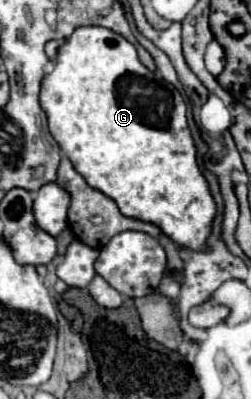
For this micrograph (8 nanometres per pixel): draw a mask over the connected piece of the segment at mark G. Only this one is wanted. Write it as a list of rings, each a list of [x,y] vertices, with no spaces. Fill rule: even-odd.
[[[79,27],[79,29],[75,29],[75,33],[69,39],[65,39],[65,43],[59,47],[59,55],[57,55],[57,61],[53,63],[53,71],[47,73],[43,83],[41,83],[41,107],[47,113],[49,131],[51,131],[53,139],[63,149],[63,153],[71,159],[75,171],[81,173],[91,187],[97,187],[101,193],[109,195],[117,203],[117,207],[121,207],[123,215],[129,215],[133,219],[141,219],[145,223],[157,225],[179,247],[189,247],[193,251],[205,251],[207,249],[207,239],[211,235],[211,225],[213,225],[217,207],[215,207],[213,195],[209,191],[209,183],[203,177],[203,173],[199,169],[199,163],[197,163],[197,147],[195,147],[193,135],[191,135],[189,125],[187,125],[185,101],[183,101],[181,93],[171,83],[167,83],[161,77],[157,77],[155,73],[151,73],[139,61],[133,43],[129,43],[125,37],[113,33],[105,27]]]

